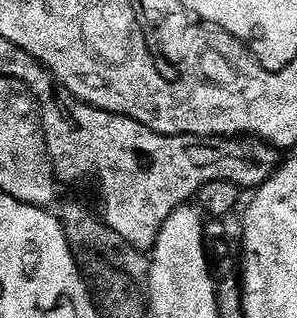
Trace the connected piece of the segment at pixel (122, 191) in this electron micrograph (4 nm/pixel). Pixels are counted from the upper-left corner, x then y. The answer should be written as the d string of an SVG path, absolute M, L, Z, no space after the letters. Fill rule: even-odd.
M49 86L45 90L45 106L43 102L43 125L47 131L45 135L45 143L49 149L49 157L53 160L53 169L57 171L62 179L65 178L69 182L73 182L76 178L94 178L97 181L97 190L101 193L101 202L105 205L105 214L103 220L115 232L119 232L119 236L123 236L123 240L127 240L137 250L146 252L152 251L154 244L157 243L159 232L163 228L163 224L167 224L167 220L171 217L180 206L192 203L194 199L201 193L201 189L207 184L211 184L211 180L227 180L242 188L256 188L263 185L267 179L275 173L279 165L278 151L274 149L268 142L256 136L198 136L196 134L160 134L137 121L136 118L127 114L108 114L107 111L92 106L86 102L76 101L72 94L68 92L60 92L53 86Z

